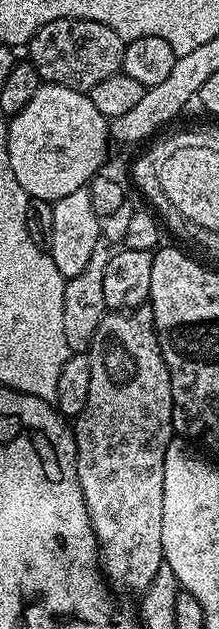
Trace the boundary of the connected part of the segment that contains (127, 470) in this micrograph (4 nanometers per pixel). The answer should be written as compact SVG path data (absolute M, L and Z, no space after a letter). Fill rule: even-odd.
M143 306L133 310L107 311L96 334L90 339L88 355L88 402L84 402L84 410L72 424L78 481L86 503L86 513L98 540L100 564L104 569L105 579L119 593L141 594L152 582L152 578L156 578L156 570L160 570L164 563L164 454L176 436L172 418L172 382L158 345L158 336L154 333L152 310Z

